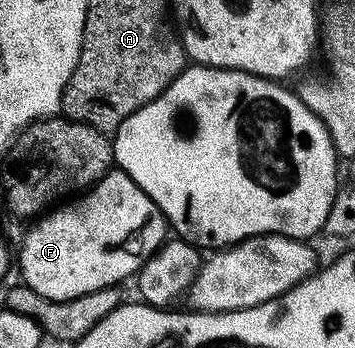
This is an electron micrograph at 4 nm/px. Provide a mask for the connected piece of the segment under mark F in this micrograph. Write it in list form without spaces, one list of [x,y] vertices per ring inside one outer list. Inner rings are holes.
[[[118,167],[112,168],[97,184],[86,190],[81,199],[68,200],[44,212],[32,225],[35,226],[24,235],[23,245],[21,241],[17,249],[21,281],[37,291],[37,295],[50,301],[77,299],[86,293],[118,286],[118,281],[123,281],[126,277],[134,278],[141,266],[169,237],[167,218],[157,203],[153,203],[143,188]]]

